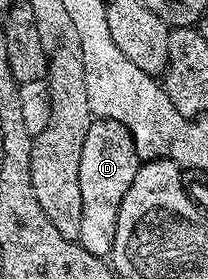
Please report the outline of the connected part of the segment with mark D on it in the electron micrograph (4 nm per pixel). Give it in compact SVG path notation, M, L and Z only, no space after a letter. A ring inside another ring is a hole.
M96 118L86 133L81 149L81 233L77 240L86 252L99 258L110 256L116 237L117 213L133 178L139 172L141 160L133 143L132 134L119 121Z

